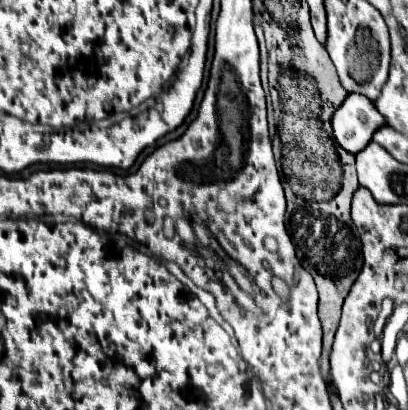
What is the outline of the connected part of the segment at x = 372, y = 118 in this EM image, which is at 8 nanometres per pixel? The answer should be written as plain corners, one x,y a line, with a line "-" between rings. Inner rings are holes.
350,93
332,117
334,139
350,153
362,151
372,139
376,127
384,127
386,119
378,113
374,101
360,93

